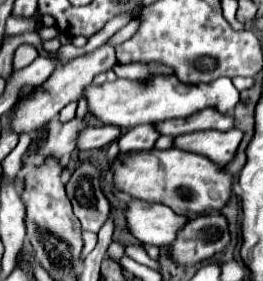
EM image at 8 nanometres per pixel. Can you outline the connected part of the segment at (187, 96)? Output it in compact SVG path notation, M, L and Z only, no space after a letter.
M156 75L150 79L150 85L148 83L140 85L128 79L116 79L112 83L88 85L84 89L84 95L88 101L90 113L98 121L120 129L130 129L140 123L158 123L174 117L188 117L206 107L214 107L222 113L228 113L240 101L240 93L228 77L218 77L210 83L198 83L198 85L184 85L178 81L178 77L172 77L172 75L170 77Z

